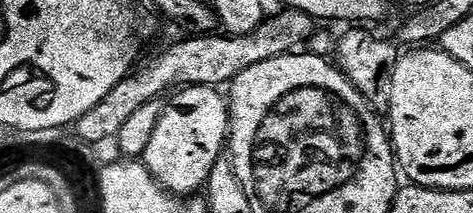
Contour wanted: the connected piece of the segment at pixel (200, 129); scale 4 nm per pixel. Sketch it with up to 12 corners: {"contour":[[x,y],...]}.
{"contour":[[186,85],[165,104],[140,159],[179,197],[223,158],[223,92]]}

